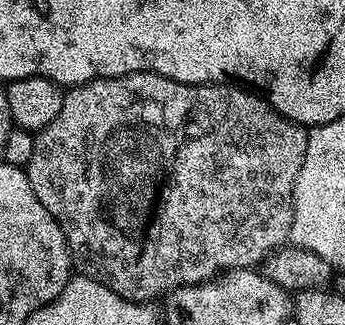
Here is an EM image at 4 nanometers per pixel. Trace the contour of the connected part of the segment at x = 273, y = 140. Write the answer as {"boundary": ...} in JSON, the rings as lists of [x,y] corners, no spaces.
{"boundary":[[[133,72],[132,74],[124,74],[123,76],[109,76],[103,80],[90,80],[87,84],[71,87],[62,97],[60,114],[56,114],[56,118],[52,118],[50,125],[35,135],[34,145],[32,146],[32,158],[26,164],[24,171],[28,182],[32,186],[32,194],[36,194],[36,198],[40,198],[40,202],[44,202],[44,210],[48,210],[48,214],[52,214],[52,218],[56,218],[60,230],[66,236],[66,245],[70,248],[70,259],[73,267],[81,275],[92,278],[104,286],[108,286],[108,290],[120,294],[120,298],[132,300],[136,304],[146,304],[147,302],[154,302],[150,300],[156,299],[158,295],[162,298],[169,296],[177,288],[183,288],[185,284],[202,284],[205,280],[213,280],[219,274],[232,272],[235,268],[254,268],[255,266],[261,265],[267,256],[271,256],[276,249],[283,247],[289,241],[292,214],[294,213],[296,174],[300,174],[300,166],[304,162],[306,133],[307,129],[303,125],[294,124],[288,118],[284,118],[267,100],[262,99],[261,96],[255,94],[253,91],[247,90],[245,87],[232,84],[185,84],[184,82],[176,82],[172,78],[161,76],[155,72]]]}

